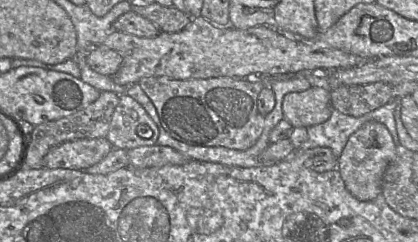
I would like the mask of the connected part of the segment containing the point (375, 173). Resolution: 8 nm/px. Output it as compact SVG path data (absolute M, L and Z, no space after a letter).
M377 121L365 123L348 139L338 159L339 171L347 190L360 201L373 201L382 192L382 178L394 159L397 145L387 127Z

